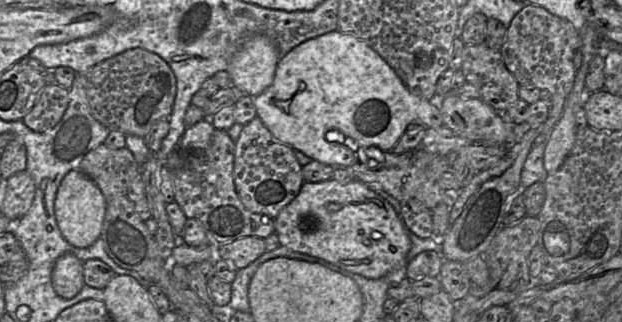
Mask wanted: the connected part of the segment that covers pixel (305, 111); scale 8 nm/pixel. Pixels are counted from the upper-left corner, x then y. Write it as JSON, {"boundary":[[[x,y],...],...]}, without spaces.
{"boundary":[[[338,30],[309,39],[280,57],[272,84],[254,97],[254,105],[257,117],[279,141],[334,168],[353,165],[360,147],[392,150],[412,122],[427,128],[445,125],[436,97],[425,100],[414,95],[365,41]]]}

